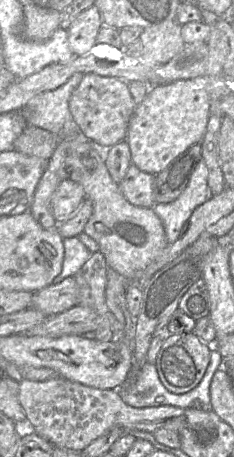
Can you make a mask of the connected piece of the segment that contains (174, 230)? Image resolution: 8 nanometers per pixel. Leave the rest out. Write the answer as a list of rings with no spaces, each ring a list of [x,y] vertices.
[[[202,158],[186,189],[171,203],[155,203],[153,211],[160,218],[168,244],[175,242],[184,231],[193,211],[212,197],[208,187],[208,169]]]

